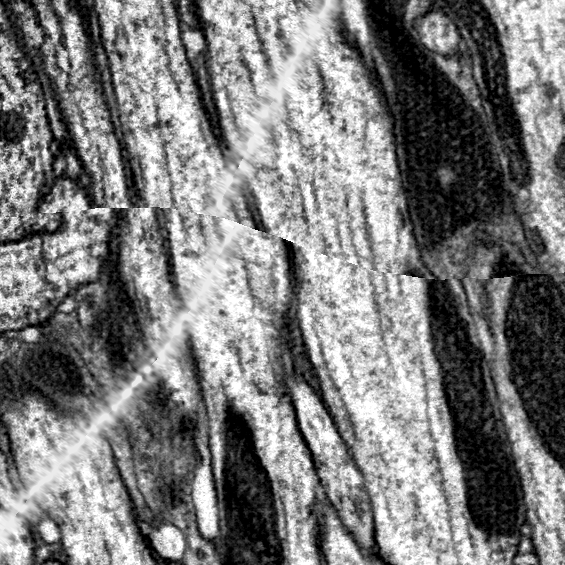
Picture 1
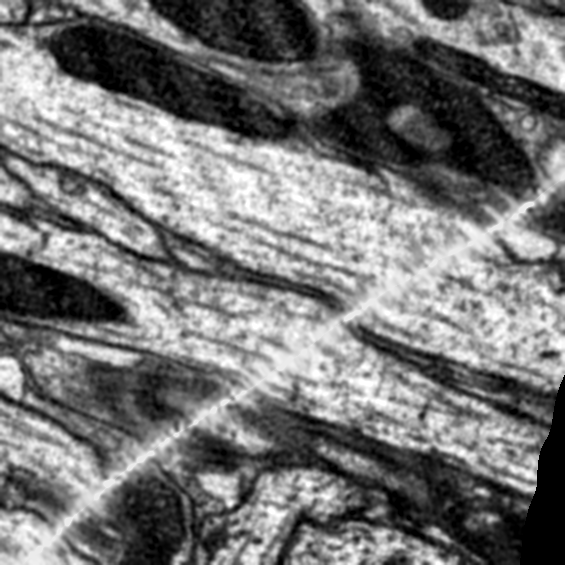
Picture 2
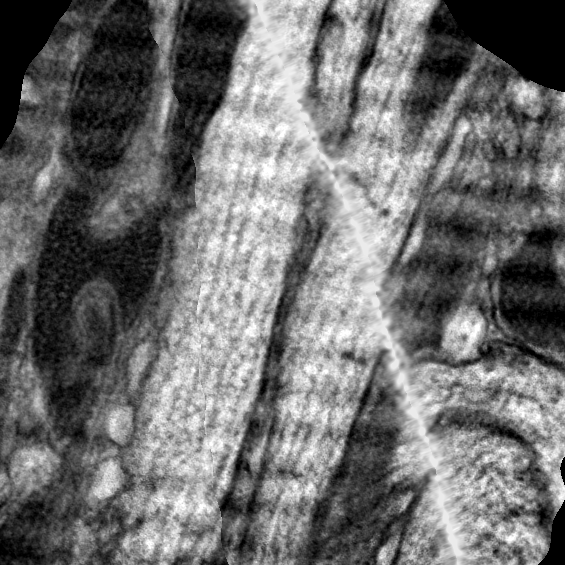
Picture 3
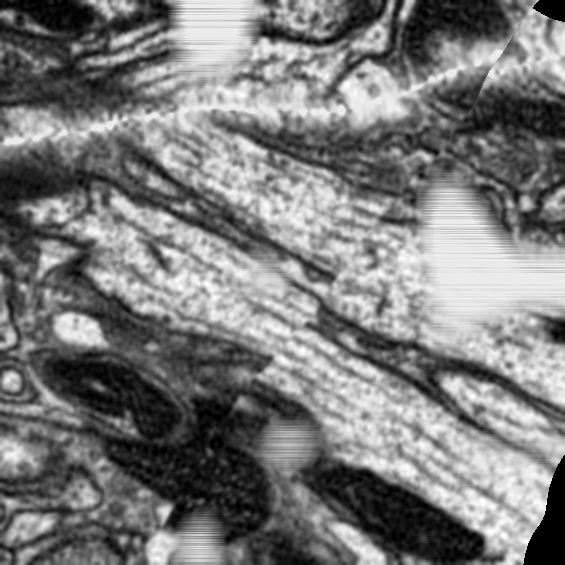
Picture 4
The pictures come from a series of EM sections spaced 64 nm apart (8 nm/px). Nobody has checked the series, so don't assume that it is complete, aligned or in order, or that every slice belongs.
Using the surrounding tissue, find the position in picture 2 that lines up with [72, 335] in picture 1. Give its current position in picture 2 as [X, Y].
[198, 496]

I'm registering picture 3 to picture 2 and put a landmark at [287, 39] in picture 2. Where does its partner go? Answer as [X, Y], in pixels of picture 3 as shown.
[99, 160]

